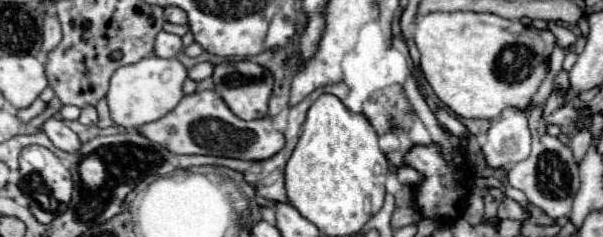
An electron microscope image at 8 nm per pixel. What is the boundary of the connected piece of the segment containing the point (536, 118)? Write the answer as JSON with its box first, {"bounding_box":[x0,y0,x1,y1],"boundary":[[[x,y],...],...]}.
{"bounding_box":[508,46,580,220],"boundary":[[[557,46],[554,48],[549,63],[548,78],[544,80],[544,84],[540,86],[540,90],[534,94],[534,100],[532,100],[532,106],[530,106],[530,134],[532,134],[532,152],[526,160],[518,162],[514,168],[510,168],[508,172],[508,182],[512,188],[518,188],[526,194],[526,198],[542,208],[552,220],[560,218],[560,216],[568,216],[572,212],[572,200],[578,192],[578,184],[580,184],[580,178],[578,178],[578,164],[574,160],[574,154],[572,154],[572,148],[570,146],[564,146],[558,138],[550,136],[546,132],[546,124],[542,120],[542,110],[544,110],[544,104],[546,104],[546,98],[550,96],[550,90],[554,86],[554,78],[556,74],[562,70],[562,64],[566,55],[564,48]]]}

